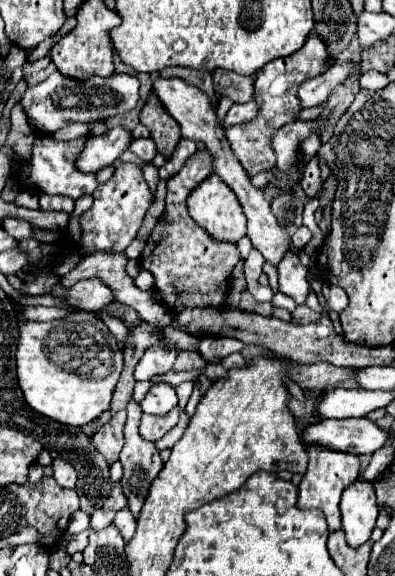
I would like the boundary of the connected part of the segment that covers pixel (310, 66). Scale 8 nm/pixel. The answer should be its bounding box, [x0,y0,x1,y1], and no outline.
[225,33,335,177]

